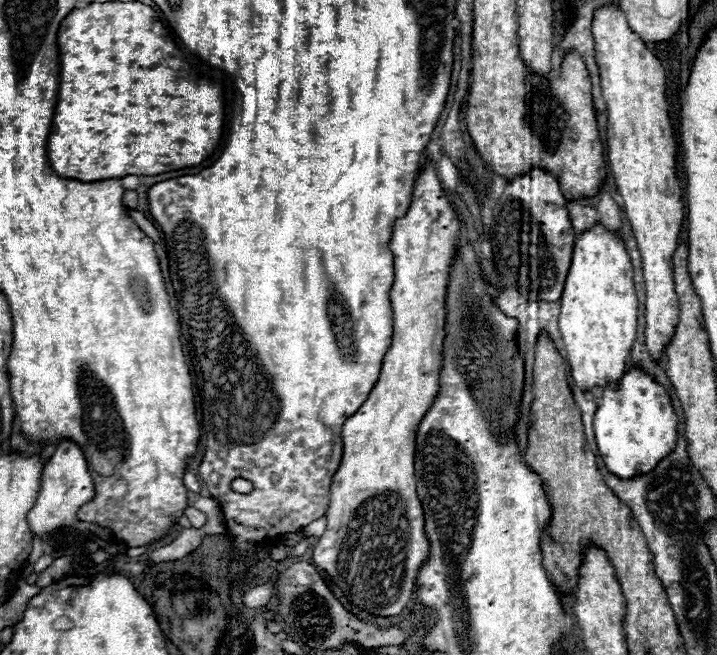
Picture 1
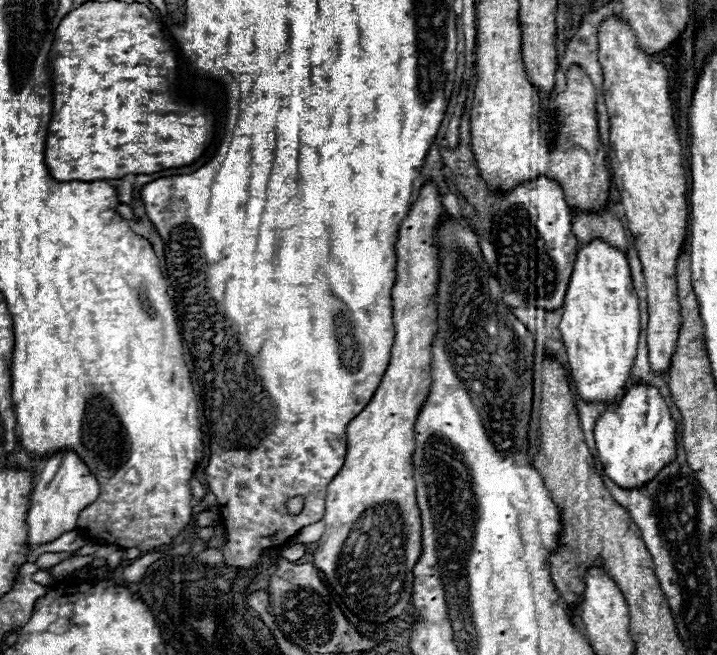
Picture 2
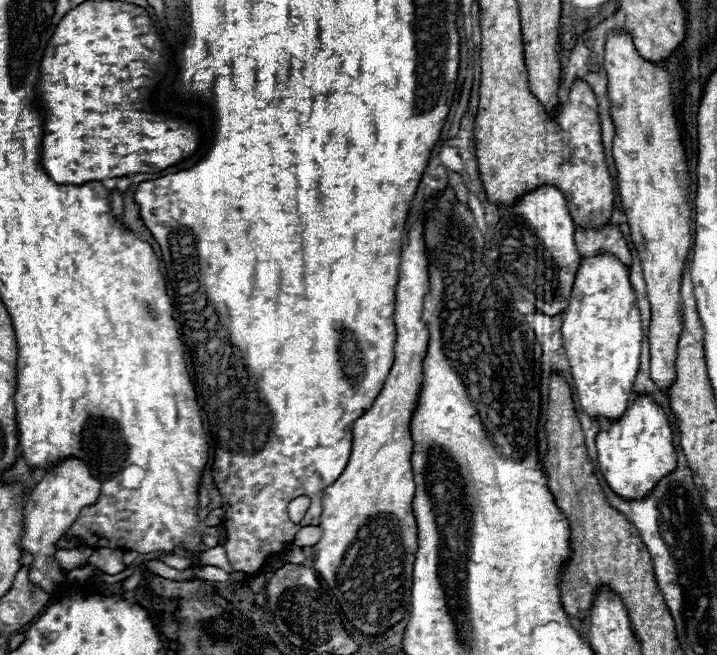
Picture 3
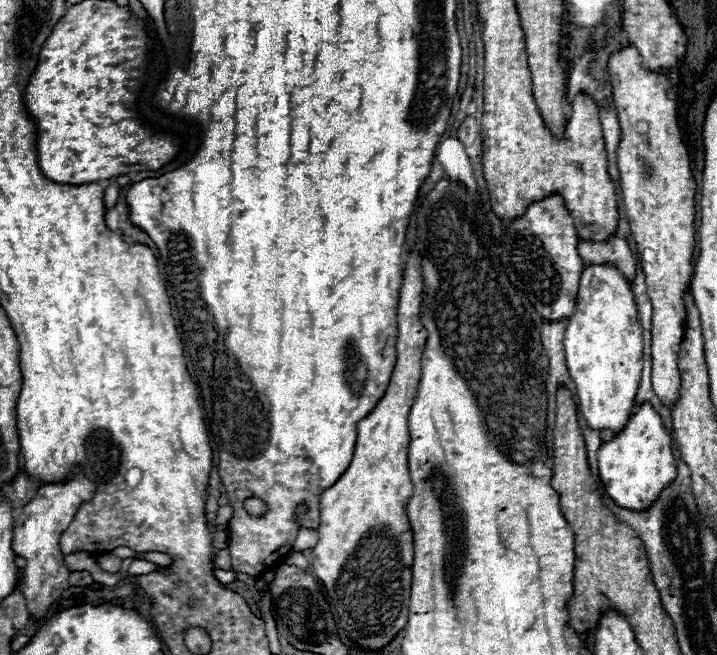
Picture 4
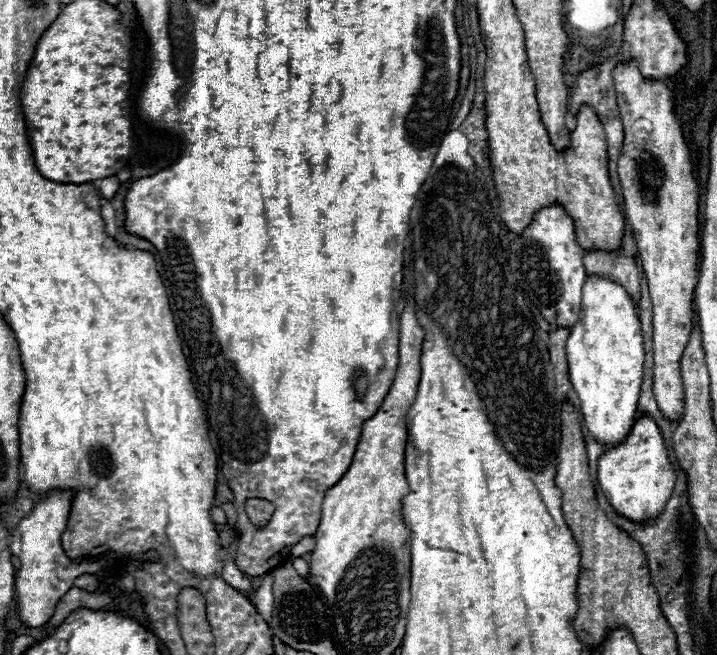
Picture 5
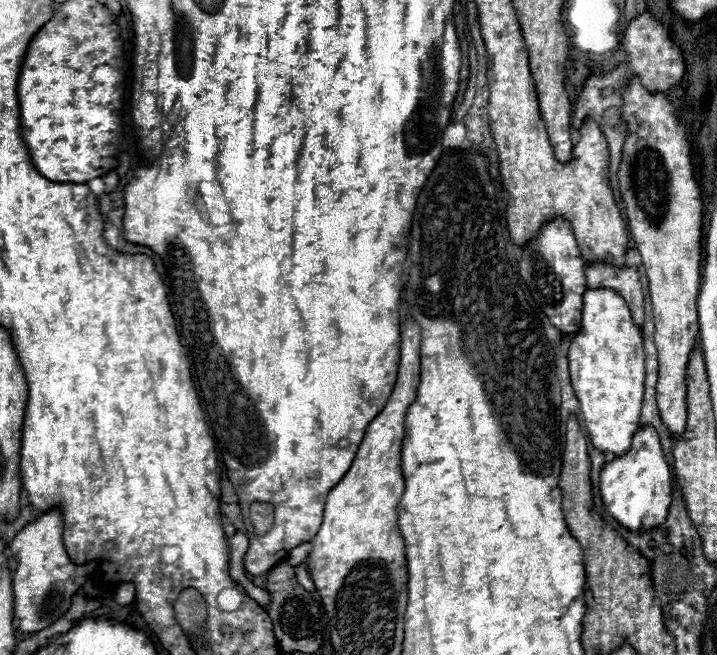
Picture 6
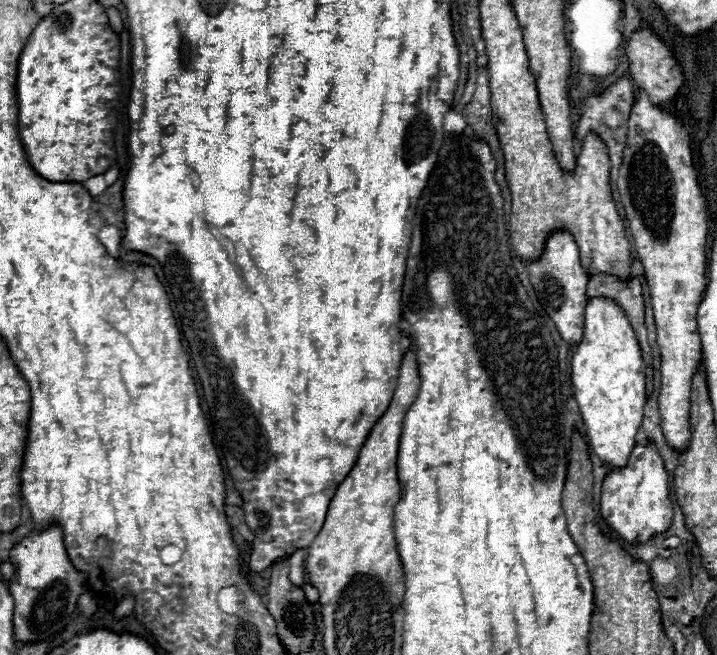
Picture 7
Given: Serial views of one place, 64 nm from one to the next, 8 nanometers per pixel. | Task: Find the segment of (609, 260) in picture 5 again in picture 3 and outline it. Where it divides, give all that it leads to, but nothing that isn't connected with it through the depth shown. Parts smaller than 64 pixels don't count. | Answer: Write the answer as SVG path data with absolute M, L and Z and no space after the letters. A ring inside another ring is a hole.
M610 224L610 226L602 228L600 232L596 232L592 228L588 228L588 230L576 228L574 238L576 238L580 256L598 256L598 254L608 252L608 254L616 256L630 270L632 254L630 254L630 248L628 248L618 226Z

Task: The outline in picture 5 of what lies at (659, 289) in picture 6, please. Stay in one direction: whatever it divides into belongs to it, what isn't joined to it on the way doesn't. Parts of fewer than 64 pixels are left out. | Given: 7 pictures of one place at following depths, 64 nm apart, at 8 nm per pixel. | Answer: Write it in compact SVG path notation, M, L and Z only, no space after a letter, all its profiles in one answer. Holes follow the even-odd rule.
M626 62L614 68L614 86L624 124L618 176L622 184L626 224L636 240L654 308L654 396L664 418L680 422L684 414L680 360L694 328L692 300L698 282L698 184L692 176L690 152L666 84L644 80L636 62ZM638 120L650 124L650 134L634 134L632 128Z

